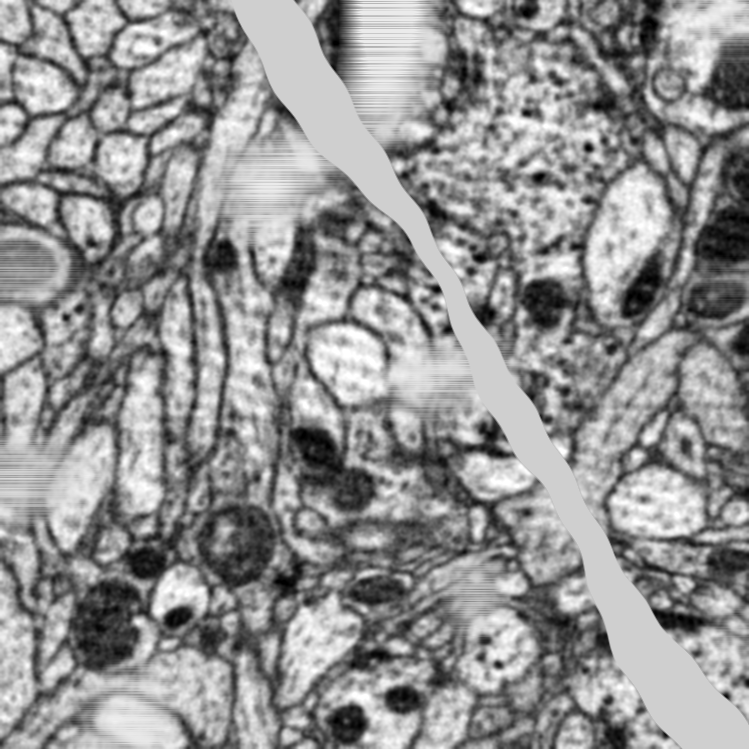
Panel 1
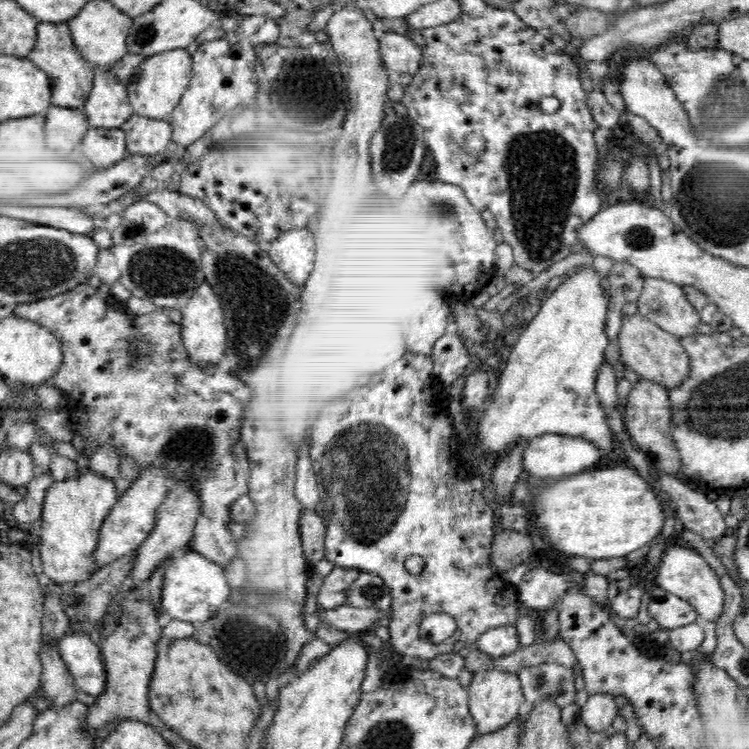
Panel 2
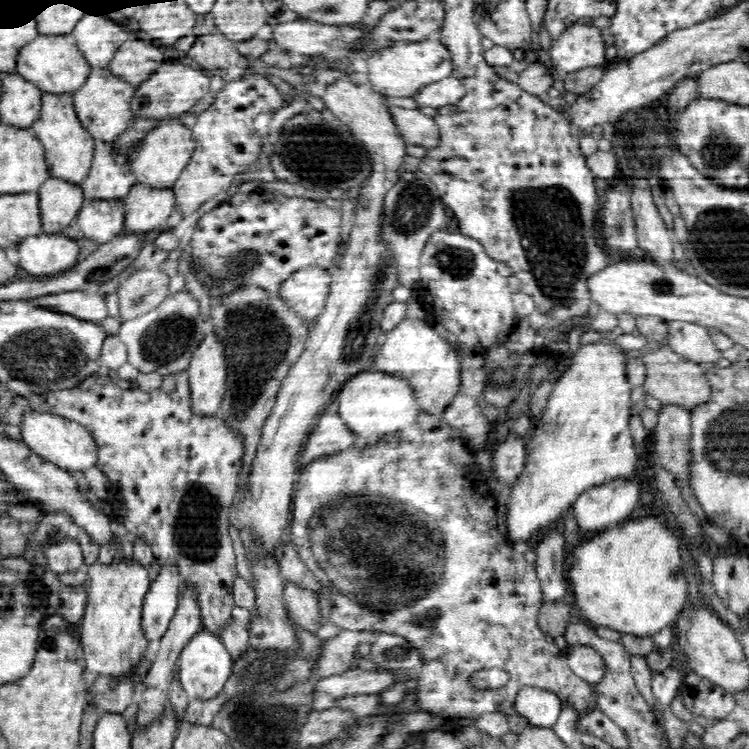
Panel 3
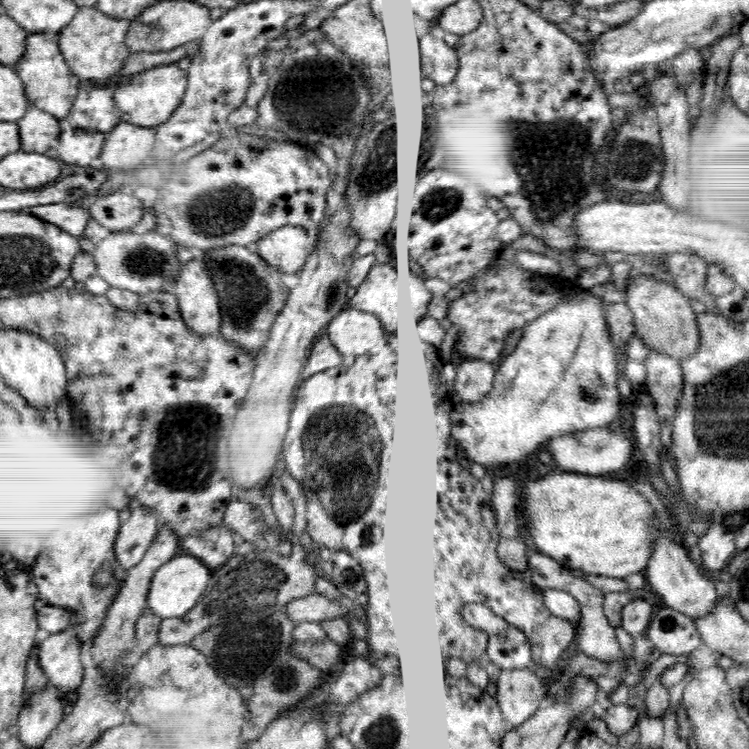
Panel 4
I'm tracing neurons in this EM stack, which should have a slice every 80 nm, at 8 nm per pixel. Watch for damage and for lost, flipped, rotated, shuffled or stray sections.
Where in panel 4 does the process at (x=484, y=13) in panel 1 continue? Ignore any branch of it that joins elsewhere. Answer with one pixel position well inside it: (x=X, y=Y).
(x=465, y=16)

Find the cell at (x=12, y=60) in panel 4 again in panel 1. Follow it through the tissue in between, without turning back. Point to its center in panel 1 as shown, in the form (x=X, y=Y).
(x=9, y=19)

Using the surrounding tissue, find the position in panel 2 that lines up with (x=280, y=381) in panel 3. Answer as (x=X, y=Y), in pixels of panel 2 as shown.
(x=285, y=333)

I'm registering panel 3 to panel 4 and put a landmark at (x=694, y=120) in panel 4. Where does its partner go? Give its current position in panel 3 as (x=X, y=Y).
(x=661, y=183)

